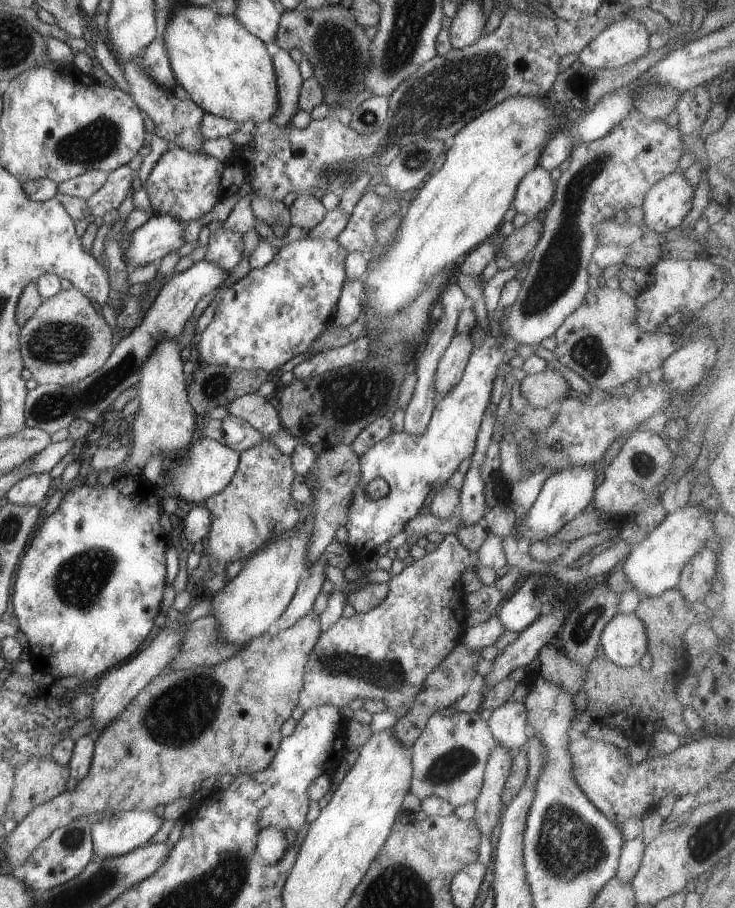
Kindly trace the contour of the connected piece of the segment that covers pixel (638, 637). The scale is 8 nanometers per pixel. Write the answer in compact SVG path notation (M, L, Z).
M634 614L614 616L601 632L604 656L618 667L635 667L648 654L644 623Z

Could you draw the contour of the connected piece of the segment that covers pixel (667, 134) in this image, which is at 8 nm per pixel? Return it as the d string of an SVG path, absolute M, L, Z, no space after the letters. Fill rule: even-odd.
M632 109L606 136L591 143L580 143L573 150L569 168L555 182L555 195L545 212L543 231L532 254L529 274L518 298L508 307L505 320L500 323L502 334L506 333L518 344L539 345L585 301L590 288L586 269L599 244L599 227L605 220L616 220L618 210L624 213L628 208L642 207L650 187L679 170L680 157L687 151L682 136L682 131L668 125L665 119L649 119Z

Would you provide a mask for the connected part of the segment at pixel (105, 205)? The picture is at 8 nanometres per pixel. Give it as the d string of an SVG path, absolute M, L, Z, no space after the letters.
M128 165L119 166L109 173L107 183L101 186L90 198L87 198L88 208L91 214L104 216L110 210L116 210L132 190L132 180L134 180L132 168Z

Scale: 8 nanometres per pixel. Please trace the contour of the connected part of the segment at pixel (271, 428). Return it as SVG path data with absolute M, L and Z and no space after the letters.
M257 393L235 398L227 406L230 415L245 420L266 436L279 433L283 429L277 409L268 398L265 399Z

